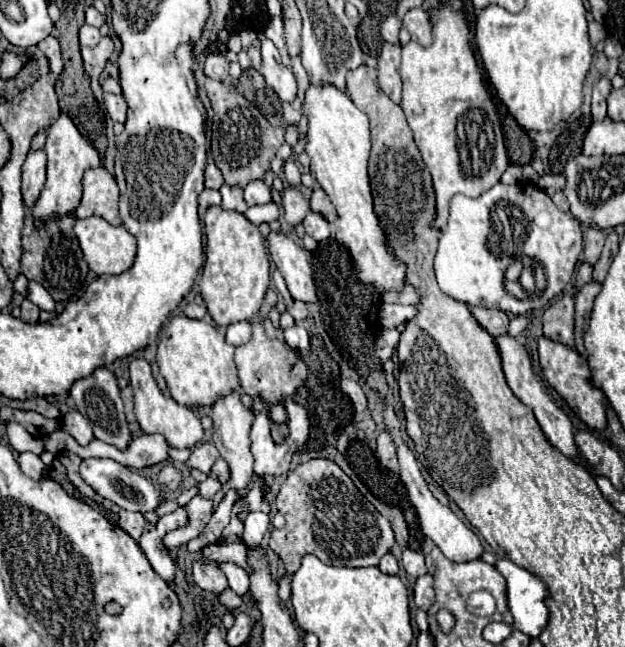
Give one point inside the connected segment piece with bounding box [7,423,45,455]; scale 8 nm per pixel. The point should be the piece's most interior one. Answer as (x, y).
(21, 440)

